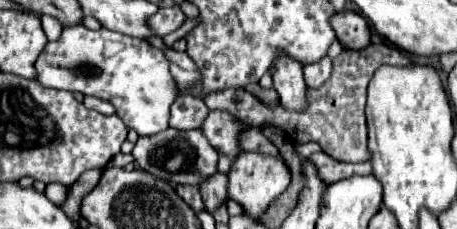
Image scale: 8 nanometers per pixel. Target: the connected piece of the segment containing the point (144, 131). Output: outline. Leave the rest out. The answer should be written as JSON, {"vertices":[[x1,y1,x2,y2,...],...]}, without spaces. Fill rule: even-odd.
{"vertices":[[71,26,63,28,63,34,59,40,49,42,43,52,39,54,35,62,37,70,37,82,47,86,47,88,57,88,57,90,69,90,69,92,81,92,85,96,95,96,111,102,115,106,115,114,121,116,127,128,137,130,139,136,153,136,161,130,165,130,169,124,169,106,177,98,177,84,169,72,169,60,165,54,145,40,139,38,129,38,121,32,113,32,107,28,101,28,97,32,85,28,85,26]]}

